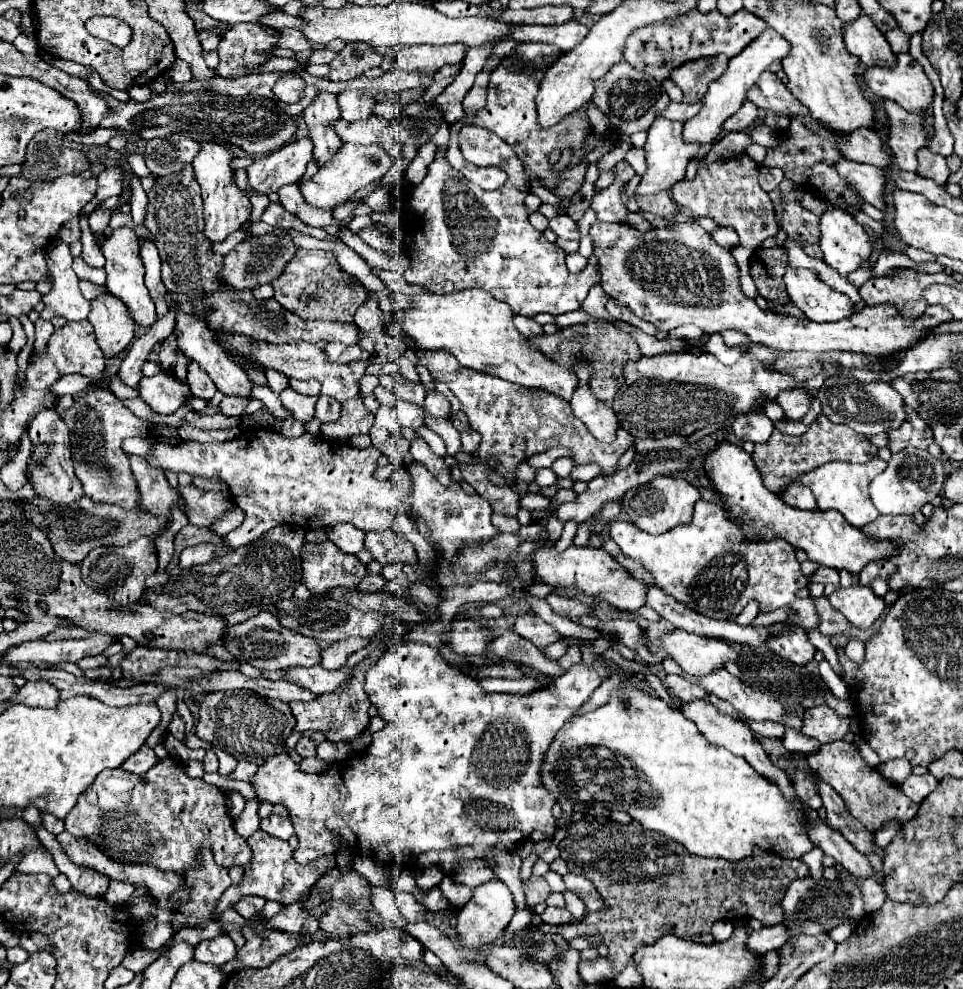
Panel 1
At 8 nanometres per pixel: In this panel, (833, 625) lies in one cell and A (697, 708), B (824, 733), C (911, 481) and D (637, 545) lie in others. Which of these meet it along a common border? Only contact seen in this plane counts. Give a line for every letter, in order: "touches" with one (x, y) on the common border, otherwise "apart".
A: apart
B: apart
C: apart
D: touches (816, 612)

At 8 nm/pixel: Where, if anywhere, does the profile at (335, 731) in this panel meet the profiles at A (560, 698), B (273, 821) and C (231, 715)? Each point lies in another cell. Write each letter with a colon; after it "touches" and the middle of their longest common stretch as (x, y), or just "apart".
A: touches (365, 675)
B: apart
C: touches (293, 716)

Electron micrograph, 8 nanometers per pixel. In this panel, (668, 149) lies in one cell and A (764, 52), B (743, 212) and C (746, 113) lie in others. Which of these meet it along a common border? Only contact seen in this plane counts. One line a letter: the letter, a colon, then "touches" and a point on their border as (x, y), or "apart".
A: touches (687, 141)
B: touches (675, 183)
C: apart

